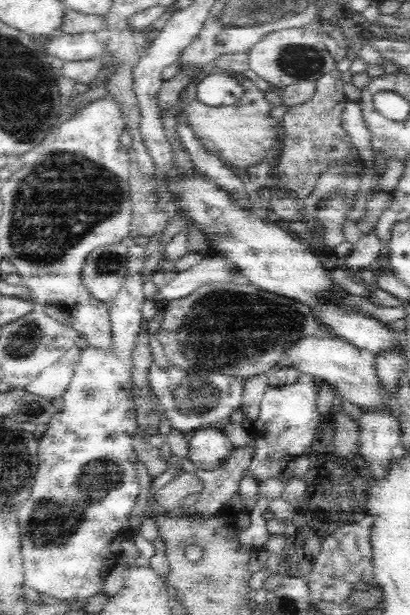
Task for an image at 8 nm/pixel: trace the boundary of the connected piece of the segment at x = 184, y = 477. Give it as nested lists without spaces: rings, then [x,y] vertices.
[[[180,472],[158,484],[152,492],[157,505],[163,512],[172,512],[180,508],[186,496],[196,496],[202,490],[202,482],[191,472]]]

